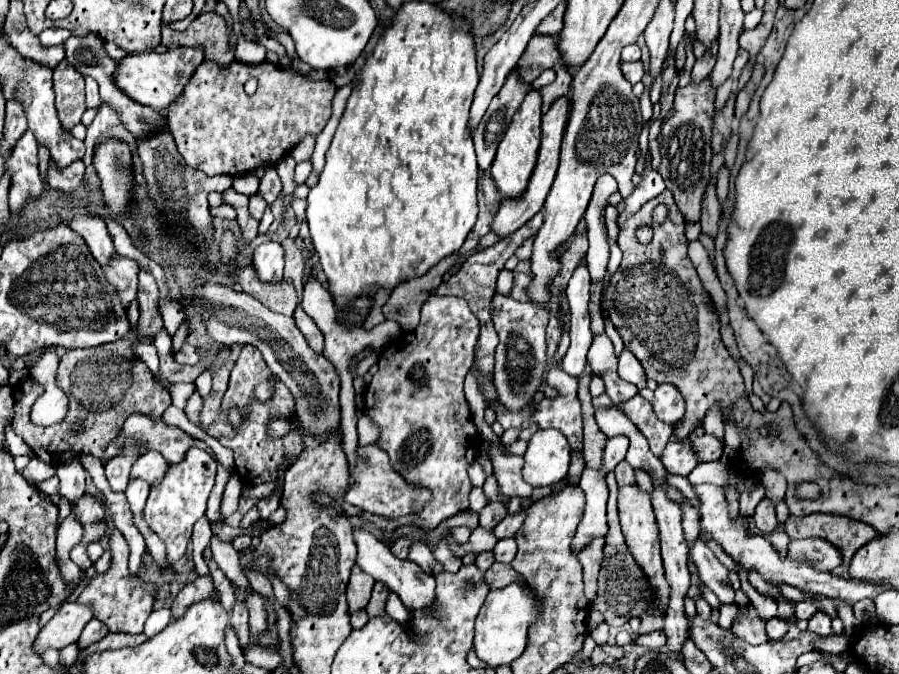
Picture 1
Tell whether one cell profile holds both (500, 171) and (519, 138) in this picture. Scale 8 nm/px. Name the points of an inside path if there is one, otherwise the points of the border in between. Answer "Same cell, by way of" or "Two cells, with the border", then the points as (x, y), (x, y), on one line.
Same cell, by way of (516, 155)

